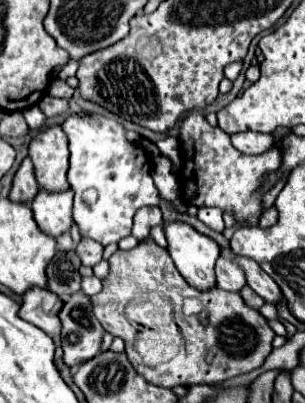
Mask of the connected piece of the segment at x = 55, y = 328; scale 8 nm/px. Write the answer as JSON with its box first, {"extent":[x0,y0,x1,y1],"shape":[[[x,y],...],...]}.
{"extent":[19,287,71,385],"shape":[[[37,287],[37,289],[27,291],[23,295],[23,305],[21,305],[19,317],[37,325],[55,341],[55,345],[57,345],[55,363],[57,363],[57,369],[59,369],[63,381],[69,385],[71,383],[71,371],[63,361],[63,349],[61,349],[61,321],[59,321],[61,303],[63,301],[57,299],[57,295],[53,295],[53,291]]]}

